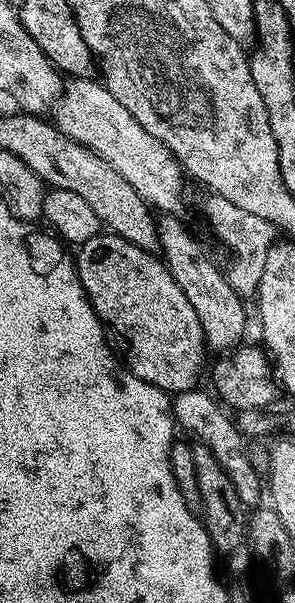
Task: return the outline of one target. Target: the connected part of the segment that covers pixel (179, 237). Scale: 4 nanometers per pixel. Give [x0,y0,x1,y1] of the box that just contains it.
[157,213,245,352]

